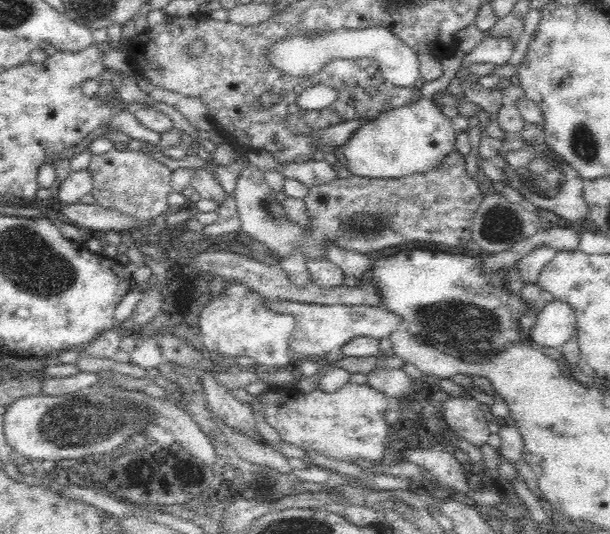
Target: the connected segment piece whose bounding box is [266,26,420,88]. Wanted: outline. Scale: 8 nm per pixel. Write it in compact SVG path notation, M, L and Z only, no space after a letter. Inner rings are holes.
M373 26L354 30L344 28L336 32L322 32L310 36L288 36L274 42L266 57L270 59L275 70L296 77L317 75L319 70L330 61L373 58L379 65L383 77L391 80L394 86L415 87L418 86L417 81L420 78L417 54L390 29L384 27Z

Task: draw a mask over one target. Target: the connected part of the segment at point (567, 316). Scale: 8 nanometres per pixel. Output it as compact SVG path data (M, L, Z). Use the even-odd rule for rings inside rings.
M554 299L541 304L535 324L527 332L527 340L534 341L541 349L559 349L576 334L576 328L574 309L568 303Z

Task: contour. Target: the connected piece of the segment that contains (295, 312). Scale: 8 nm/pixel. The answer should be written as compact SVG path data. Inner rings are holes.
M265 300L265 305L278 314L292 315L295 318L294 330L289 338L289 350L302 359L311 356L324 357L330 352L339 353L346 342L353 338L368 336L380 341L394 331L401 330L401 318L382 306L335 304L324 306L304 302Z

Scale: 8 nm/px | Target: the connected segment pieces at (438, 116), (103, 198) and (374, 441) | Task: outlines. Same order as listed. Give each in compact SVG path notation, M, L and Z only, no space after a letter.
M418 99L415 103L380 113L374 120L364 123L346 144L340 147L348 165L345 172L364 178L400 178L408 174L428 172L456 149L456 132L451 119L430 100Z
M112 148L104 154L94 155L87 169L93 180L91 194L102 208L120 211L140 221L152 221L171 210L168 204L168 195L173 192L171 170L152 156L129 148L122 152Z
M351 383L341 386L336 392L322 392L317 388L306 394L300 393L295 385L288 385L284 388L278 385L268 386L255 396L256 402L264 411L264 419L278 432L284 442L303 450L314 450L332 460L369 465L382 461L384 448L390 439L391 425L385 421L386 399L387 396L383 392L370 385Z

